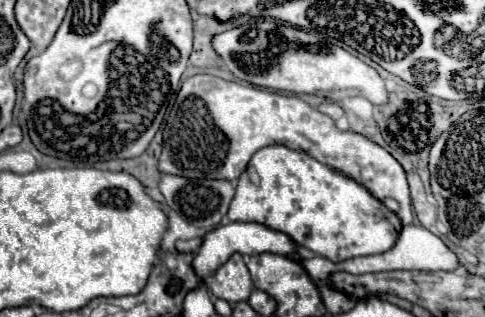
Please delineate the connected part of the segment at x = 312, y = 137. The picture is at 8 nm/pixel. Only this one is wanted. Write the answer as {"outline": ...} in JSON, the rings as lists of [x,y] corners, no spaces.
{"outline":[[[197,74],[183,82],[165,124],[159,170],[163,174],[235,182],[249,158],[271,144],[283,144],[299,152],[303,150],[327,168],[365,186],[377,200],[397,200],[401,206],[397,212],[401,224],[411,224],[411,198],[405,172],[379,144],[361,134],[337,130],[327,114],[311,108],[297,96],[267,92],[253,88],[251,84],[227,82],[209,74]]]}

